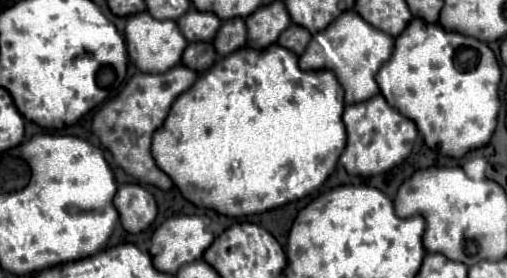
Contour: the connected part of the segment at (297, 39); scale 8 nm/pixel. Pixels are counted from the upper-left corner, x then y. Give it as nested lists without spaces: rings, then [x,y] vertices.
[[[290,24],[282,34],[280,34],[280,38],[278,38],[278,44],[280,46],[286,46],[288,50],[292,50],[294,54],[302,54],[304,52],[304,48],[306,48],[306,44],[310,42],[310,32],[306,30],[306,28],[302,28],[302,26],[298,26],[298,24]]]

